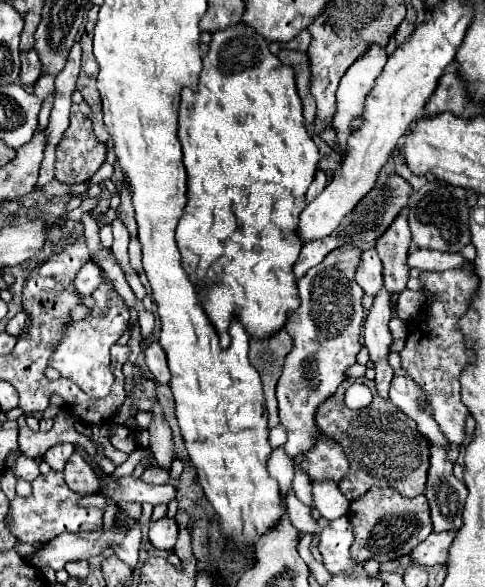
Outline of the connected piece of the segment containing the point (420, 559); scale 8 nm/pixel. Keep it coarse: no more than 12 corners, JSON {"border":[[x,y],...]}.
{"border":[[455,532],[431,534],[411,552],[411,562],[441,566]]}

